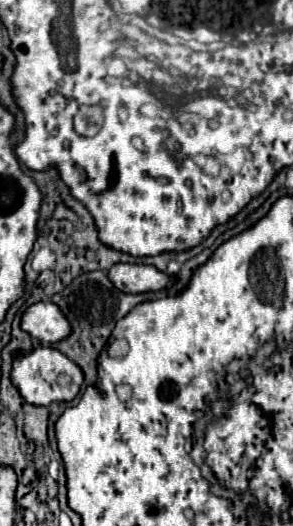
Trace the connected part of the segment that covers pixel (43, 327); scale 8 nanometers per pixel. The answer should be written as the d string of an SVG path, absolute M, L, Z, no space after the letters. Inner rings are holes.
M39 301L21 319L23 331L41 343L57 343L71 335L71 323L53 301Z

